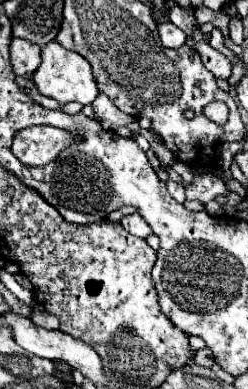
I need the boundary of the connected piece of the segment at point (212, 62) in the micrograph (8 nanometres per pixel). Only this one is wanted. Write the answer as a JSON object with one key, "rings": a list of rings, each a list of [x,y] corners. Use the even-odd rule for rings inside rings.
{"rings":[[[196,30],[194,34],[194,46],[202,58],[202,64],[214,74],[214,78],[222,78],[228,80],[232,74],[232,64],[216,50],[212,50],[212,46],[208,44],[208,40],[204,40],[204,34],[200,30]]]}

